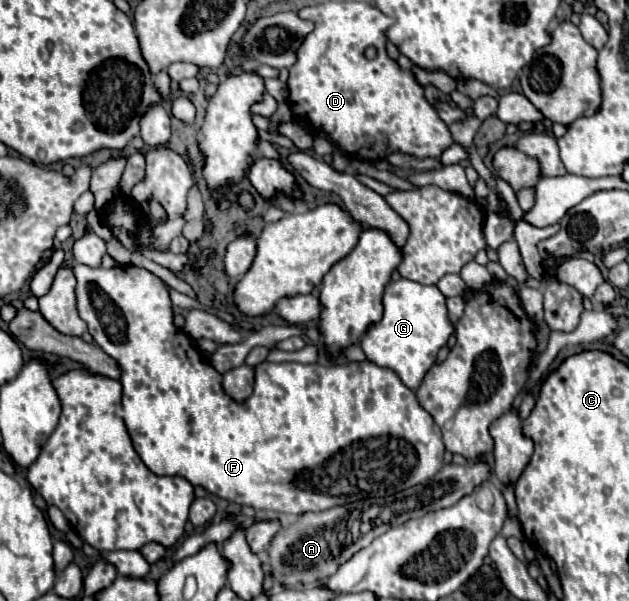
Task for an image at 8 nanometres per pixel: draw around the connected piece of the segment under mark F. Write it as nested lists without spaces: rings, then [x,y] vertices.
[[[84,264],[74,266],[74,276],[78,280],[76,284],[76,298],[78,298],[78,312],[80,318],[88,324],[88,332],[92,334],[94,342],[118,362],[120,368],[120,384],[122,384],[122,408],[124,408],[124,424],[130,432],[134,450],[146,464],[146,468],[158,476],[182,476],[186,478],[192,486],[202,486],[206,492],[236,502],[236,504],[246,504],[252,506],[254,510],[264,510],[264,512],[280,512],[280,514],[292,514],[300,516],[306,512],[322,512],[334,506],[344,506],[352,504],[358,500],[366,498],[382,498],[400,490],[406,490],[410,486],[420,484],[422,480],[432,478],[440,468],[442,468],[442,456],[444,456],[444,444],[442,444],[442,434],[440,428],[436,426],[434,418],[420,406],[416,400],[416,394],[408,390],[398,376],[388,370],[380,368],[368,360],[364,362],[350,362],[350,364],[300,364],[300,362],[262,362],[256,366],[256,384],[254,384],[254,394],[244,400],[236,402],[222,390],[222,380],[220,372],[206,362],[204,354],[196,346],[196,342],[184,334],[184,330],[174,326],[174,310],[172,310],[172,300],[168,286],[148,272],[146,268],[138,266],[124,266],[124,268],[86,268]]]

